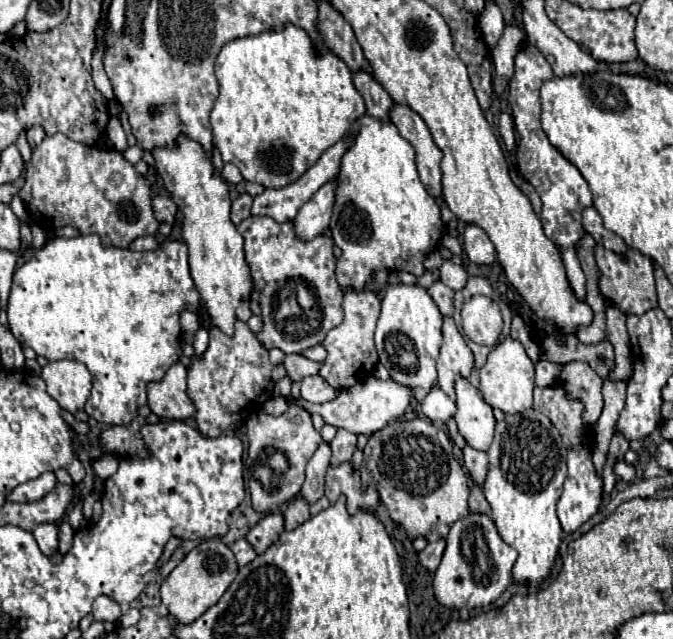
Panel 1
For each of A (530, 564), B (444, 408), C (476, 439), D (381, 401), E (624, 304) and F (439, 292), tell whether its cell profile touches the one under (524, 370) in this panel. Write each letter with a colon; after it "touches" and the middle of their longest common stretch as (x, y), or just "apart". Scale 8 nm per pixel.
A: touches (518, 412)
B: apart
C: touches (484, 399)
D: apart
E: apart
F: apart

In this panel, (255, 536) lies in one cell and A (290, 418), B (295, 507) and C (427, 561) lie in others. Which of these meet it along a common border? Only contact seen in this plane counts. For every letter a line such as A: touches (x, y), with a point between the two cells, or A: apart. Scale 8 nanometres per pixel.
A: touches (273, 512)
B: touches (283, 521)
C: apart

